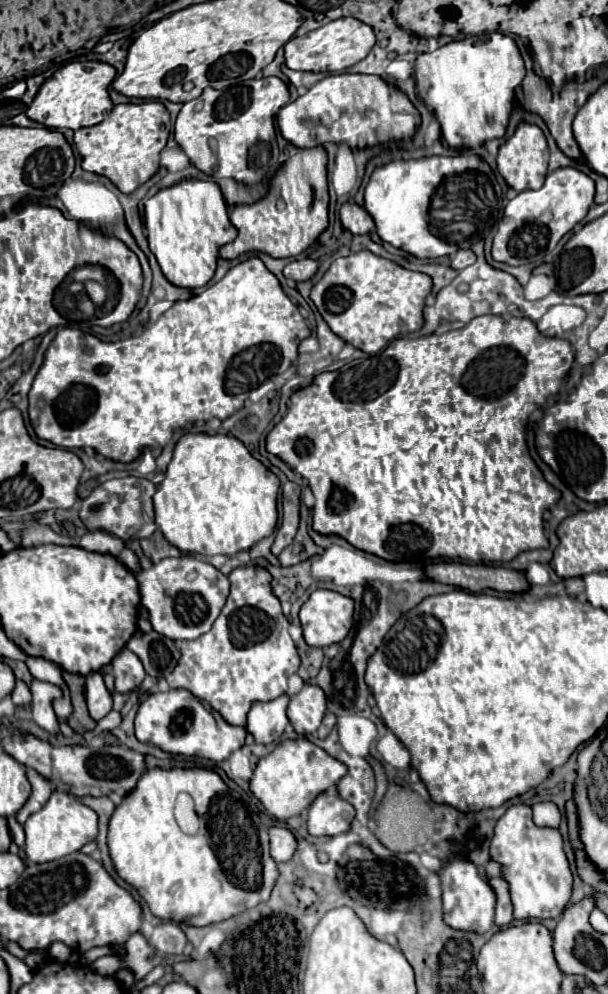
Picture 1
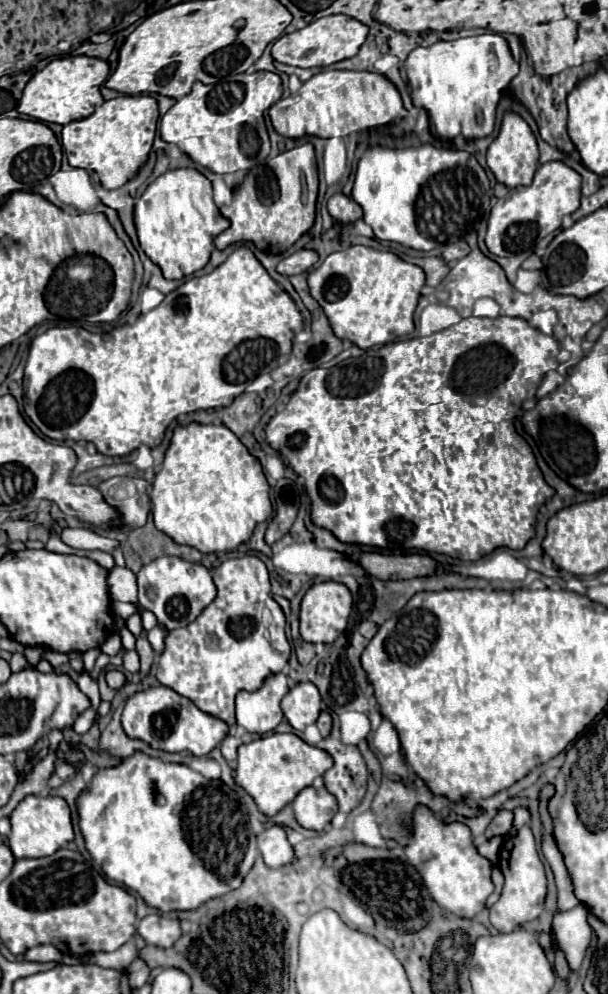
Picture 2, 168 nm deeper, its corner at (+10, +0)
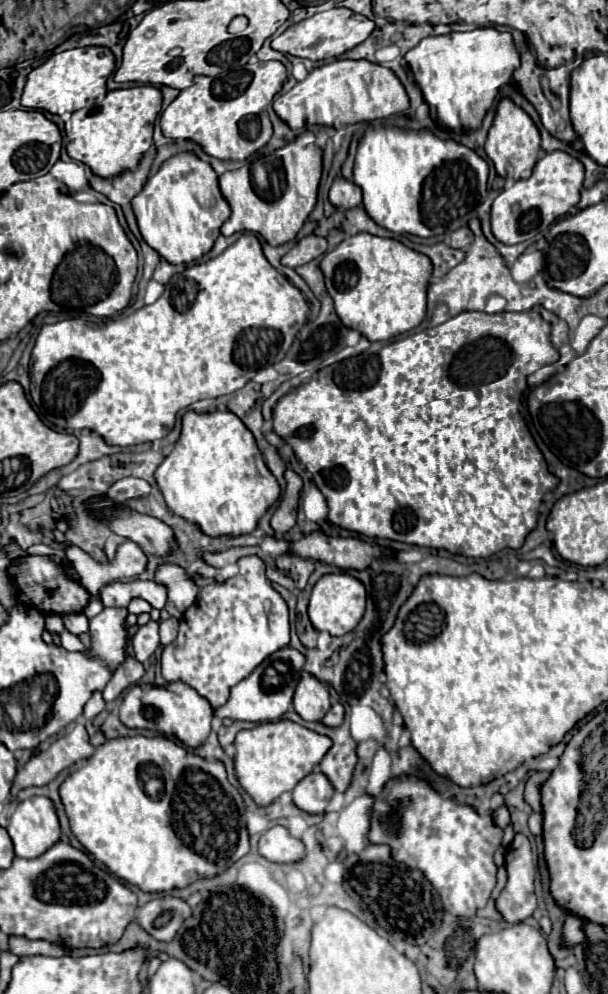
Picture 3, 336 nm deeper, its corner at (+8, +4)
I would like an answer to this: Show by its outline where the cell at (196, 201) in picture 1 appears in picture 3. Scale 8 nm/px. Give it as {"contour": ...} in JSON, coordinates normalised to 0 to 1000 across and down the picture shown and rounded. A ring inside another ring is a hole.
{"contour":[[[313,152],[270,162],[263,172],[217,200],[217,208],[237,242],[280,265],[329,263],[349,251],[365,224],[378,218],[378,206],[362,194],[355,172]]]}

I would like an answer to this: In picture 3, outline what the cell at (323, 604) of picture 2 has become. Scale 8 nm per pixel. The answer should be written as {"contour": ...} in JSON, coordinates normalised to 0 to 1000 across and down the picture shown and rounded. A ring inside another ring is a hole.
{"contour":[[[569,576],[530,578],[513,593],[507,619],[523,635],[539,635],[543,639],[569,639],[592,627],[599,615],[602,615],[602,591],[579,578]]]}

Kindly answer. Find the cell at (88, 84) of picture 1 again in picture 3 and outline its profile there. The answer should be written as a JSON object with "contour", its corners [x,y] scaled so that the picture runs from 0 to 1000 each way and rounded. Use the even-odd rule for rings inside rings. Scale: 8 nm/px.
{"contour":[[[132,47],[89,53],[76,63],[49,71],[36,94],[36,106],[43,110],[66,110],[92,116],[122,114],[145,104],[158,106],[174,98],[174,79],[188,67],[188,55],[178,47]]]}

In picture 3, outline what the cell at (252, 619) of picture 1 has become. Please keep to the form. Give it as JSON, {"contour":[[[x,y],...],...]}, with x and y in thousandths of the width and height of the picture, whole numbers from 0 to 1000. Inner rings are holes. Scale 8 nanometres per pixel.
{"contour":[[[398,560],[395,576],[372,587],[345,587],[296,623],[293,641],[266,655],[266,681],[299,685],[342,703],[349,711],[375,705],[378,693],[405,683],[454,653],[477,647],[474,609],[434,578],[428,560]]]}

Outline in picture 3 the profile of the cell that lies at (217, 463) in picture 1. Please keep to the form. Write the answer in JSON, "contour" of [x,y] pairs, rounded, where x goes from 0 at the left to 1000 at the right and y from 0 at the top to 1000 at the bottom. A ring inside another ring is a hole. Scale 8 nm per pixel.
{"contour":[[[306,413],[299,420],[299,436],[283,456],[260,468],[253,482],[273,502],[273,508],[299,522],[322,526],[342,538],[405,538],[424,528],[424,522],[461,500],[461,488],[434,466],[411,432],[382,413],[319,415]]]}

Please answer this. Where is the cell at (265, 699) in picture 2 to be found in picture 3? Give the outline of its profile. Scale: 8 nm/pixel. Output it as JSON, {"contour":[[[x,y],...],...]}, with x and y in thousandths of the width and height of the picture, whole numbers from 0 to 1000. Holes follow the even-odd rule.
{"contour":[[[464,651],[444,661],[438,661],[411,681],[395,685],[378,693],[378,703],[359,713],[359,721],[378,721],[391,725],[414,725],[414,727],[438,727],[438,725],[457,725],[474,711],[480,709],[484,693],[493,685],[493,677],[500,673],[503,659],[493,657],[484,651]]]}

